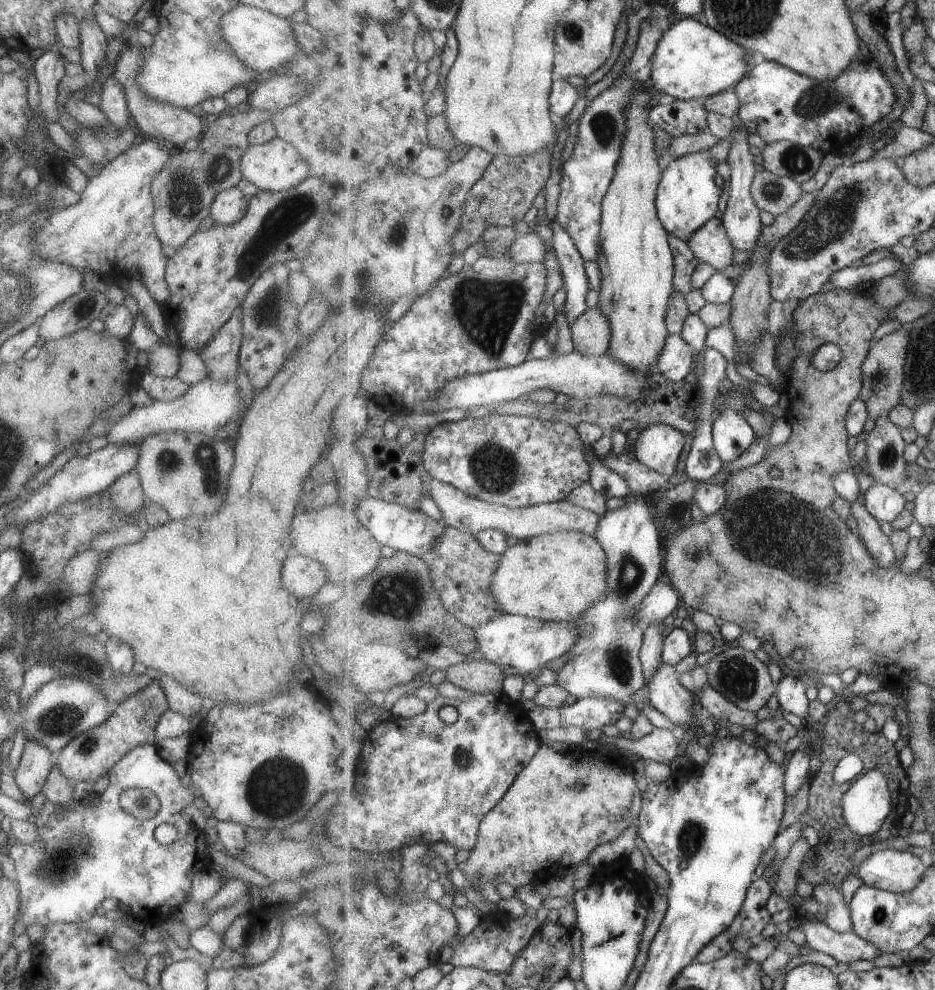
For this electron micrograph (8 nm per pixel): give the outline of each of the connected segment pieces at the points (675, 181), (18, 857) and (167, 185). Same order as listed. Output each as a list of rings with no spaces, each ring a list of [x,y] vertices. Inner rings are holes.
[[[740,118],[740,125],[734,128],[734,132],[728,138],[722,139],[713,149],[689,154],[675,161],[664,171],[663,181],[659,186],[657,205],[660,218],[666,225],[670,234],[679,239],[690,242],[691,238],[720,212],[720,200],[722,190],[716,182],[718,176],[718,164],[724,162],[731,155],[732,147],[737,134],[749,134],[748,129]]]
[[[144,744],[133,748],[128,754],[126,754],[126,756],[123,756],[111,768],[110,780],[107,789],[103,793],[92,794],[90,801],[72,800],[72,802],[64,805],[55,805],[52,801],[49,801],[42,792],[31,798],[29,800],[29,805],[33,808],[33,812],[36,816],[35,825],[39,830],[39,840],[31,845],[25,845],[20,841],[12,840],[5,850],[8,856],[14,860],[20,894],[19,912],[25,926],[27,927],[34,924],[48,926],[50,923],[84,923],[96,914],[96,907],[98,904],[101,904],[105,898],[116,898],[116,900],[119,900],[122,908],[124,908],[129,914],[132,914],[136,919],[145,922],[147,925],[156,923],[160,924],[160,922],[168,920],[178,906],[182,906],[182,904],[190,898],[193,885],[193,876],[197,872],[204,872],[208,870],[211,863],[209,853],[205,849],[198,848],[198,838],[200,838],[200,832],[196,832],[196,830],[194,830],[195,826],[186,821],[184,816],[182,816],[182,810],[194,802],[196,794],[194,794],[191,790],[184,788],[184,786],[180,783],[180,779],[181,778],[176,776],[176,772],[174,772],[172,765],[169,762],[166,762],[159,755],[159,750],[155,745]],[[132,788],[150,789],[157,794],[161,805],[156,816],[153,816],[151,819],[140,820],[139,818],[132,816],[129,812],[126,812],[121,807],[119,800],[122,791]],[[60,807],[65,808],[65,815],[62,819],[59,819],[55,815],[59,811]],[[163,822],[170,822],[170,824],[175,826],[177,830],[177,837],[174,842],[169,845],[162,845],[154,837],[154,829]]]
[[[264,109],[232,112],[208,119],[196,150],[175,148],[165,167],[160,169],[151,184],[155,213],[153,225],[158,240],[164,246],[177,249],[197,230],[206,216],[211,216],[211,204],[216,195],[242,180],[241,158],[250,146],[250,131],[261,122],[270,121],[275,111]]]

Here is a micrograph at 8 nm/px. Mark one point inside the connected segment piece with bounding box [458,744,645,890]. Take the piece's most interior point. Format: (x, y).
(562, 807)

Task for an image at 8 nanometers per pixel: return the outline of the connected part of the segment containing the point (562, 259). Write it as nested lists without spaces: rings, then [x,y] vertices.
[[[558,218],[553,220],[551,226],[554,232],[551,243],[560,264],[568,294],[564,314],[573,339],[572,327],[589,309],[586,296],[590,292],[590,278],[586,272],[586,258],[578,248],[574,237]]]

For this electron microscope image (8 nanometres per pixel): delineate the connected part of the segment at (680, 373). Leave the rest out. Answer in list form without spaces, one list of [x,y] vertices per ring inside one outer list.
[[[683,333],[671,334],[657,362],[659,371],[670,381],[684,381],[684,378],[694,370],[695,351]]]

